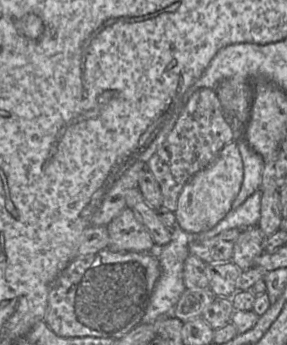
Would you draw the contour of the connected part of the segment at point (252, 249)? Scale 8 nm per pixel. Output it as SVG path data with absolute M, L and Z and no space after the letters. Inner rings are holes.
M258 226L242 229L235 246L231 261L245 271L254 266L255 259L263 253L266 237Z

